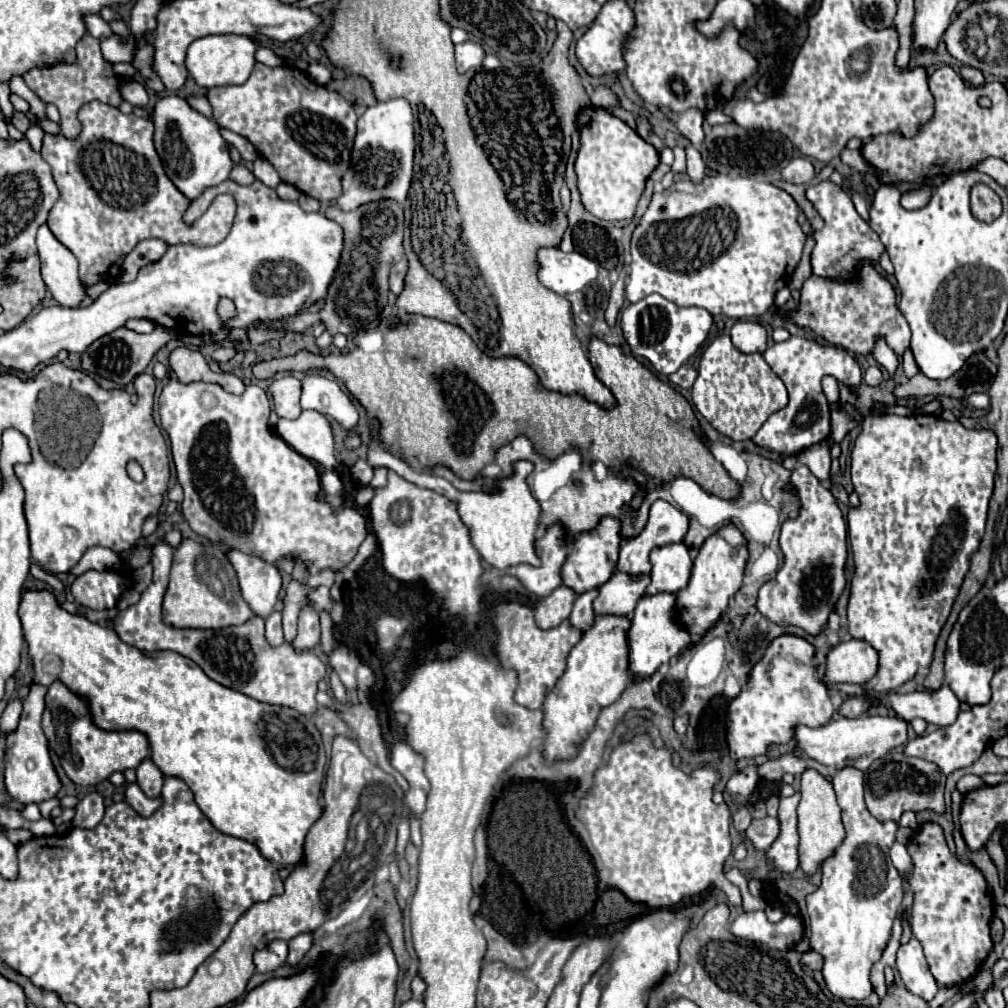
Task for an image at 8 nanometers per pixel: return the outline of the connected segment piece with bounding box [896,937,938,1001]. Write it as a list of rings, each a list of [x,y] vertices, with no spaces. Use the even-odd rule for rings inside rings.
[[[912,937],[906,945],[900,945],[896,955],[896,969],[910,993],[922,997],[924,1001],[932,1001],[938,987],[924,959],[922,945],[916,937]]]

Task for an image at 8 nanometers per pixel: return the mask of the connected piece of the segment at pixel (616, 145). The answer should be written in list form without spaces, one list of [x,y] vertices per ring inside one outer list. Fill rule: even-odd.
[[[584,107],[578,111],[576,127],[580,133],[580,149],[574,171],[584,209],[604,221],[632,219],[638,199],[644,193],[646,179],[660,163],[660,153],[654,145],[642,139],[630,125],[602,107]]]

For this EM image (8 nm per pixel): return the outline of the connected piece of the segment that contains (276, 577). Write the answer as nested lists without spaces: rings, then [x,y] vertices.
[[[230,549],[226,551],[226,555],[238,575],[242,597],[246,599],[250,609],[260,617],[268,617],[274,611],[282,587],[282,577],[278,569],[238,549]]]

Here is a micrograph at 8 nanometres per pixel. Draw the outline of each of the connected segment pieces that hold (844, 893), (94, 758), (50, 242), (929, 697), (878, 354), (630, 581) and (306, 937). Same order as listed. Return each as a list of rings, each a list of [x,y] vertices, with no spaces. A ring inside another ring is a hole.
[[[848,765],[842,767],[832,775],[832,785],[838,795],[838,803],[842,807],[842,823],[846,829],[844,841],[834,849],[834,853],[824,859],[820,871],[822,871],[822,883],[820,887],[806,897],[808,903],[808,915],[810,915],[810,927],[812,927],[812,937],[810,937],[810,949],[820,953],[824,959],[822,965],[822,977],[828,987],[828,991],[838,997],[838,999],[856,999],[862,1001],[872,995],[872,983],[870,983],[870,967],[874,961],[880,959],[882,951],[888,945],[892,923],[896,917],[896,911],[902,903],[904,887],[902,879],[896,871],[896,867],[890,861],[890,847],[896,841],[896,831],[898,827],[916,827],[916,815],[906,813],[900,823],[898,821],[878,821],[874,819],[864,805],[864,789],[862,789],[862,771],[856,767]]]
[[[54,681],[48,687],[42,729],[50,741],[50,747],[60,757],[60,765],[64,767],[66,775],[76,785],[84,785],[84,787],[98,785],[116,771],[124,771],[130,767],[136,769],[150,751],[146,735],[142,735],[138,731],[102,731],[102,729],[98,729],[90,719],[90,711],[86,707],[84,699],[74,695],[60,681]]]
[[[44,223],[36,235],[38,255],[42,261],[42,279],[52,297],[64,307],[78,307],[86,297],[84,287],[78,279],[78,261],[50,231]]]
[[[942,685],[938,691],[926,689],[926,691],[906,693],[906,695],[890,693],[878,703],[886,705],[888,709],[894,709],[898,717],[906,721],[920,717],[926,723],[932,723],[938,727],[948,727],[950,723],[954,723],[960,711],[960,701],[948,685]]]
[[[878,341],[876,343],[876,347],[874,347],[874,351],[872,351],[872,355],[876,357],[876,361],[894,377],[894,373],[896,373],[896,369],[898,369],[898,357],[894,355],[894,351],[890,351],[888,347],[886,347],[886,343],[882,343],[882,341]]]
[[[614,571],[610,581],[606,581],[594,599],[596,613],[612,613],[630,617],[634,613],[636,603],[646,595],[646,587],[650,583],[650,575],[628,575],[624,571]]]
[[[308,931],[308,933],[302,933],[302,935],[296,935],[294,939],[290,939],[288,941],[288,959],[286,959],[286,963],[288,965],[296,965],[302,957],[304,957],[304,953],[310,949],[310,945],[312,945],[312,933]]]

